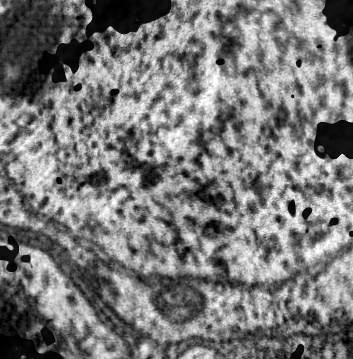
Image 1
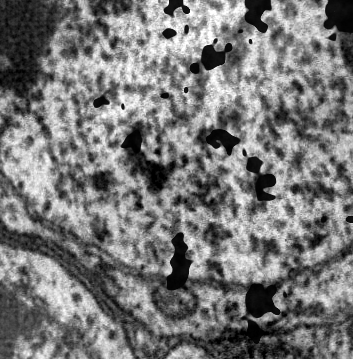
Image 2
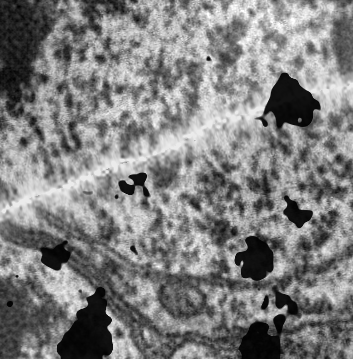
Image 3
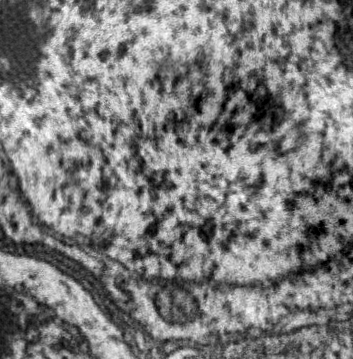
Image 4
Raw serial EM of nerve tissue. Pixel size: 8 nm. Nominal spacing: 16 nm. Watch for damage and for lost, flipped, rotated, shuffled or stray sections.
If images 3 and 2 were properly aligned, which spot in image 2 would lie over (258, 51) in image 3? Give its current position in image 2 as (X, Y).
(265, 49)

